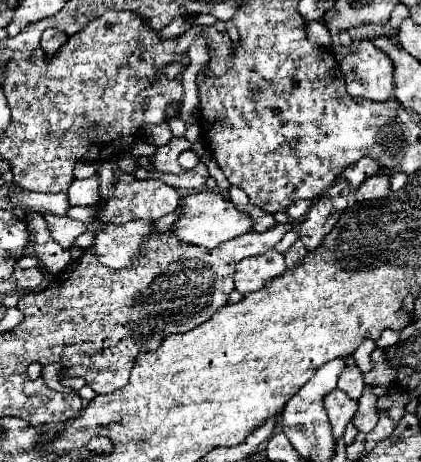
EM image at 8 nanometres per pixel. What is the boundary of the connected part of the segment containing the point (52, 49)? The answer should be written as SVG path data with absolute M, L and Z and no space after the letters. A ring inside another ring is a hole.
M48 29L48 31L44 31L44 35L42 35L40 47L42 47L42 51L44 51L48 57L52 57L52 55L58 53L58 49L60 49L66 41L68 41L68 37L66 37L64 33L60 33L58 29Z

